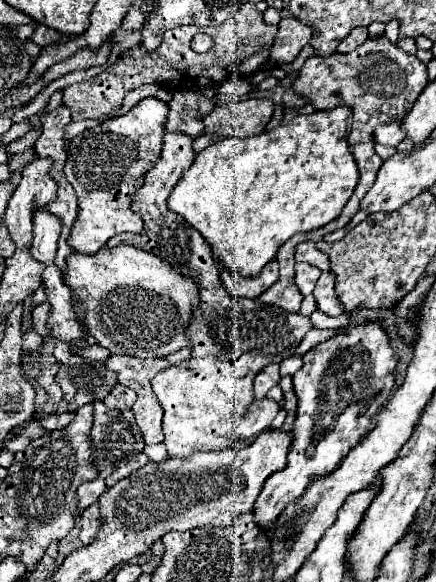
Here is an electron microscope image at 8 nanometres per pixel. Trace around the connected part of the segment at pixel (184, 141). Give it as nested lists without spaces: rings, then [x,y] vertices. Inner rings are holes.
[[[182,133],[164,135],[160,161],[146,173],[142,189],[132,197],[132,211],[144,219],[146,233],[116,235],[106,243],[106,247],[126,243],[152,251],[172,267],[182,269],[182,273],[200,279],[200,305],[188,327],[192,355],[152,379],[152,389],[164,409],[164,445],[170,457],[184,459],[194,451],[222,451],[232,447],[232,431],[254,403],[252,379],[256,373],[268,363],[280,363],[292,357],[306,331],[312,329],[310,319],[298,313],[288,313],[256,299],[232,299],[220,281],[220,271],[206,239],[186,219],[168,209],[168,195],[194,161],[192,141],[192,137]]]

